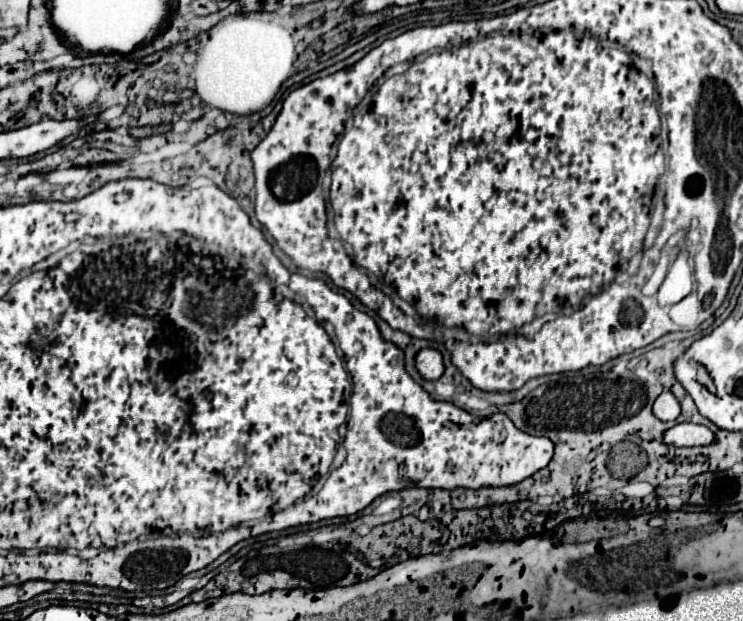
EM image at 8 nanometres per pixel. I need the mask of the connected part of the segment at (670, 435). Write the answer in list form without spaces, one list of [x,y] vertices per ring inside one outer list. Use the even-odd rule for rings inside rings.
[[[679,423],[665,431],[663,441],[667,445],[677,445],[677,447],[695,447],[695,445],[709,445],[715,443],[715,435],[705,427],[705,425],[695,425],[695,423]]]

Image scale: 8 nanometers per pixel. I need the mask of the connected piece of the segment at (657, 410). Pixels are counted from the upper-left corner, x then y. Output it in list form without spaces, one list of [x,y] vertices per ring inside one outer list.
[[[663,391],[653,405],[653,413],[661,421],[675,421],[681,415],[681,405],[671,391]]]

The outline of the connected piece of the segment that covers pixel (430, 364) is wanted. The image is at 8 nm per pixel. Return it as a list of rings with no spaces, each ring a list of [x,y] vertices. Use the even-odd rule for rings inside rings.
[[[421,349],[415,355],[415,367],[425,381],[437,381],[443,375],[443,359],[435,349]]]

